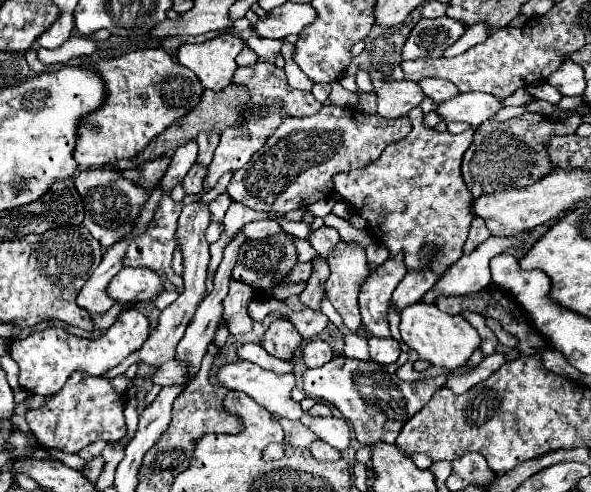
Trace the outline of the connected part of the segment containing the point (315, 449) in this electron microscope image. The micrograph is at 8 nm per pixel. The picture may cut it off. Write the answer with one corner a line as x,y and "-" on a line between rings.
314,440
314,442
308,446
308,450
310,450
310,454
312,454
316,460
322,460
322,462
334,462
334,460
340,458
340,452
334,450
334,448
330,448
330,446
328,446
326,442
322,442
322,440

